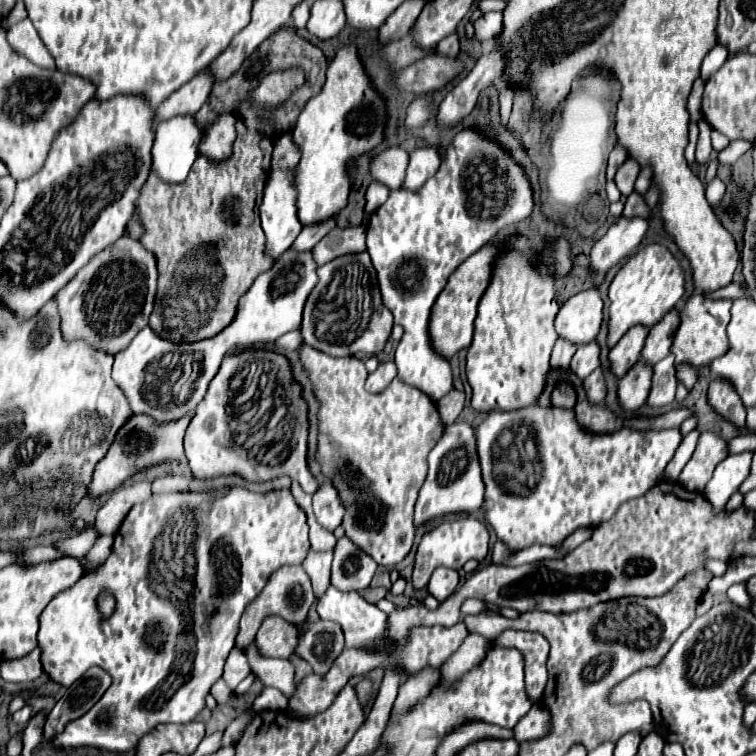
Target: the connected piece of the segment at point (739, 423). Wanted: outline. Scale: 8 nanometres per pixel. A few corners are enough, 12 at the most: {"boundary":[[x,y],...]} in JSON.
{"boundary":[[726,380],[710,382],[708,404],[738,430],[746,410]]}

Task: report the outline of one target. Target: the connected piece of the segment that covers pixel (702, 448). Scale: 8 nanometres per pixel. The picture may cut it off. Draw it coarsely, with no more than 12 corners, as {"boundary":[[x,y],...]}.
{"boundary":[[702,432],[682,470],[682,486],[702,492],[722,458],[726,442]]}

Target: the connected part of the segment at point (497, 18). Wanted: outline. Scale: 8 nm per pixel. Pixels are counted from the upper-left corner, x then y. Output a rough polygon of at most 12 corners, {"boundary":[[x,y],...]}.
{"boundary":[[486,12],[474,22],[474,38],[494,40],[502,12]]}

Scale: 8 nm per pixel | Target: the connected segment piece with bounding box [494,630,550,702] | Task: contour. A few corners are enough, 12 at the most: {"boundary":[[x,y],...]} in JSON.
{"boundary":[[504,630],[502,648],[522,648],[526,694],[538,702],[546,686],[548,640],[538,632]]}

